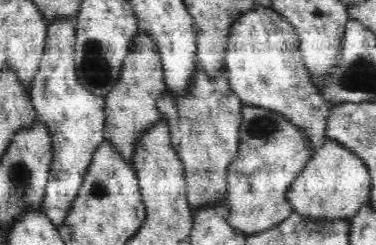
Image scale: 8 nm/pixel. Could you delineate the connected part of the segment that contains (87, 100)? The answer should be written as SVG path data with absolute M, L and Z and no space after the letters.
M55 17L48 25L45 50L29 84L36 118L44 122L52 133L52 167L44 192L42 211L58 228L68 219L94 152L106 140L105 99L85 90L76 75L76 25L72 17Z

